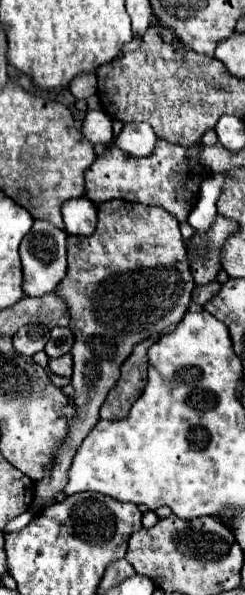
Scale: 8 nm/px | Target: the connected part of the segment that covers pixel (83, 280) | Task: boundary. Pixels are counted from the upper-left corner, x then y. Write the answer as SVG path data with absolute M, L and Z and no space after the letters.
M120 199L106 201L98 207L96 231L90 237L68 235L66 245L68 245L68 273L58 283L56 295L64 299L70 309L70 329L76 337L76 343L70 351L74 357L72 387L76 393L70 399L78 407L78 417L70 427L66 443L62 443L62 447L58 449L52 467L46 469L44 479L36 483L34 501L48 501L48 503L54 503L56 493L60 493L68 483L68 469L72 457L78 451L84 437L96 425L98 409L104 397L108 395L108 391L112 389L112 385L116 385L116 381L120 379L120 367L126 361L126 357L132 353L134 345L162 333L168 325L176 325L188 311L188 305L192 301L192 289L194 289L190 261L186 255L186 243L180 235L178 221L162 207L148 207L148 205L128 203Z

